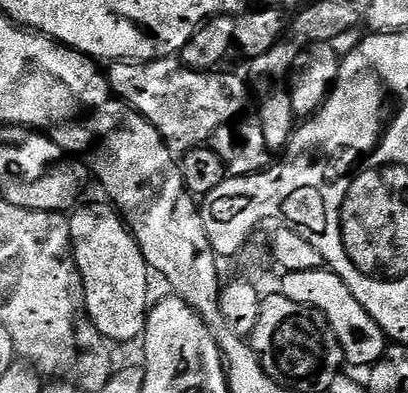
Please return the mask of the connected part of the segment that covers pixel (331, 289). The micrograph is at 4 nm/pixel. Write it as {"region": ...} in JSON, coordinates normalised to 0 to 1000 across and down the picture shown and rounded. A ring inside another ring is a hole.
{"region":[[[799,679],[772,690],[723,690],[699,695],[691,707],[684,740],[694,753],[723,771],[760,776],[782,789],[801,822],[811,822],[811,842],[821,842],[846,896],[846,916],[858,931],[865,926],[912,934],[941,908],[949,885],[941,842],[929,822],[919,822],[919,812],[909,812],[909,802],[900,802],[890,771],[880,771],[880,761],[860,751],[850,720],[841,720],[841,710],[831,710],[831,700],[814,684]]]}

